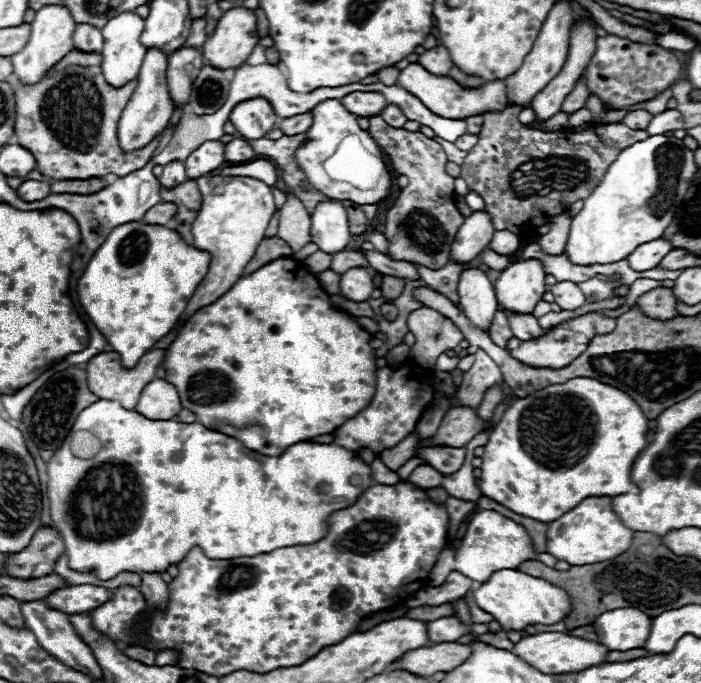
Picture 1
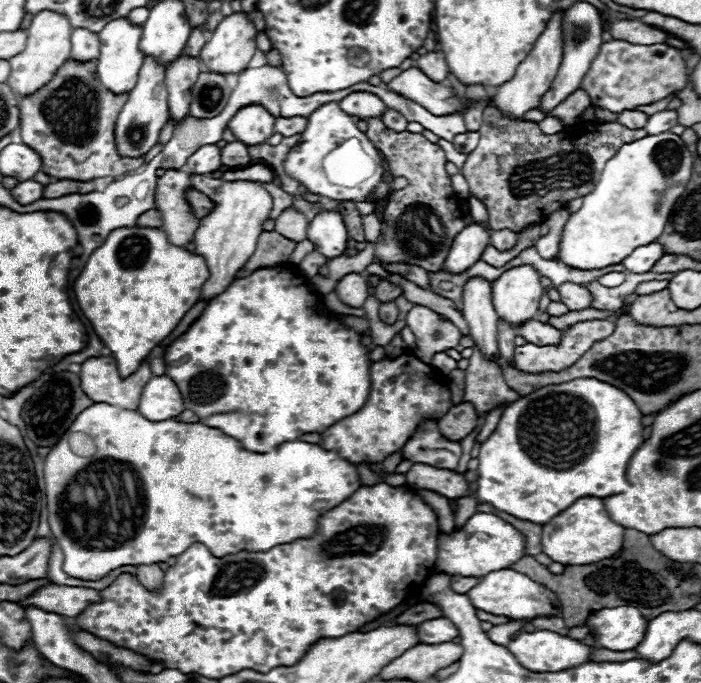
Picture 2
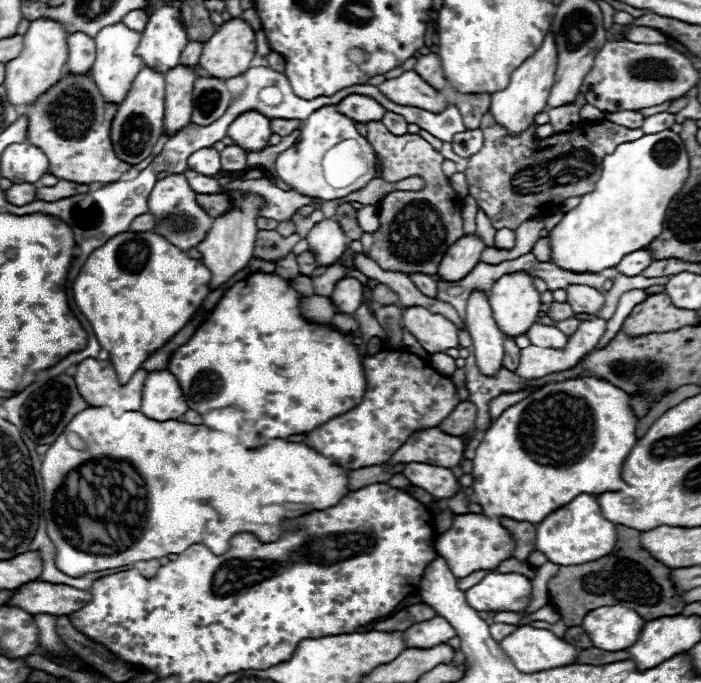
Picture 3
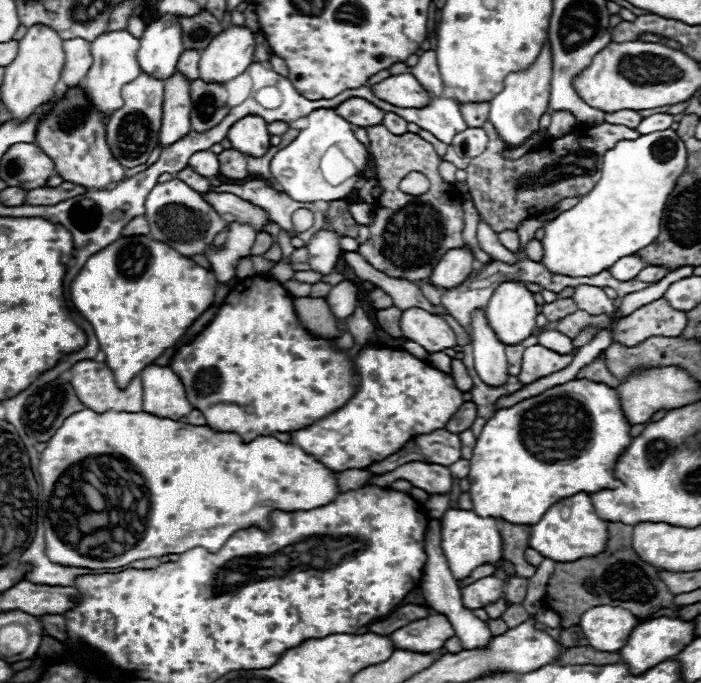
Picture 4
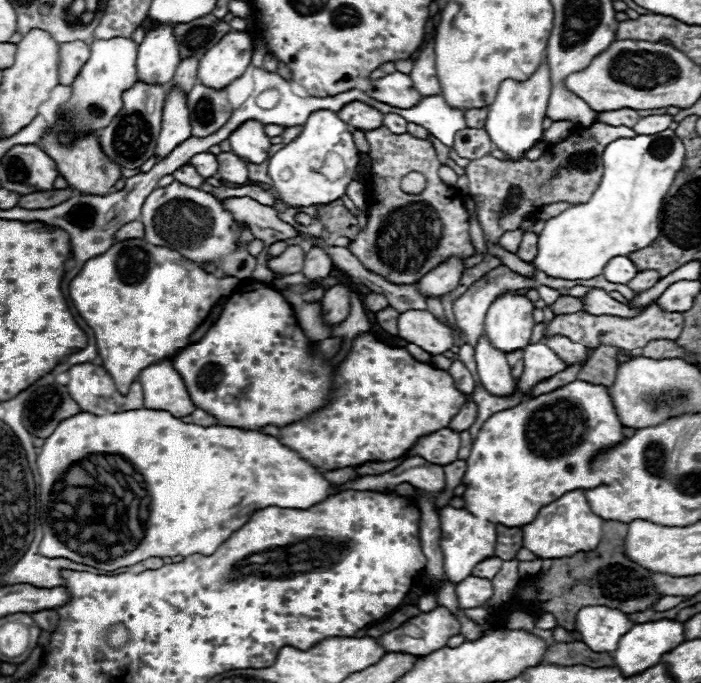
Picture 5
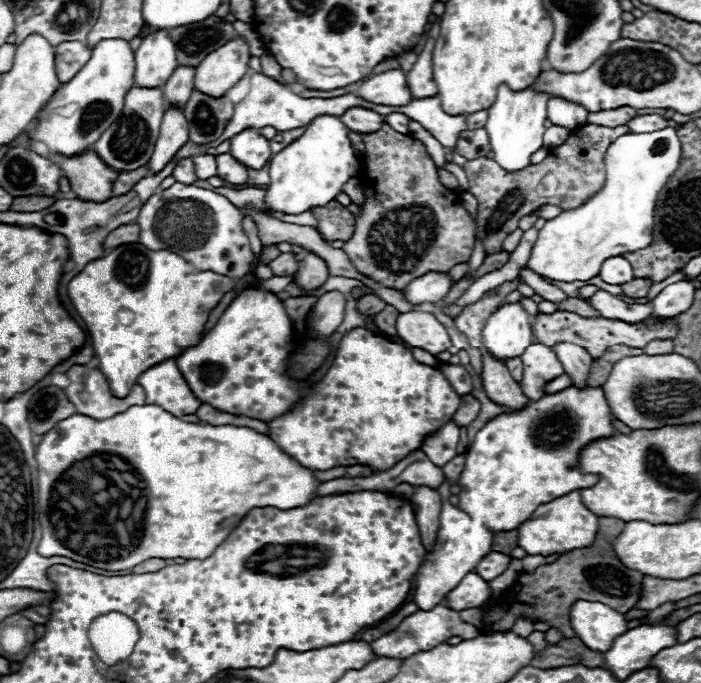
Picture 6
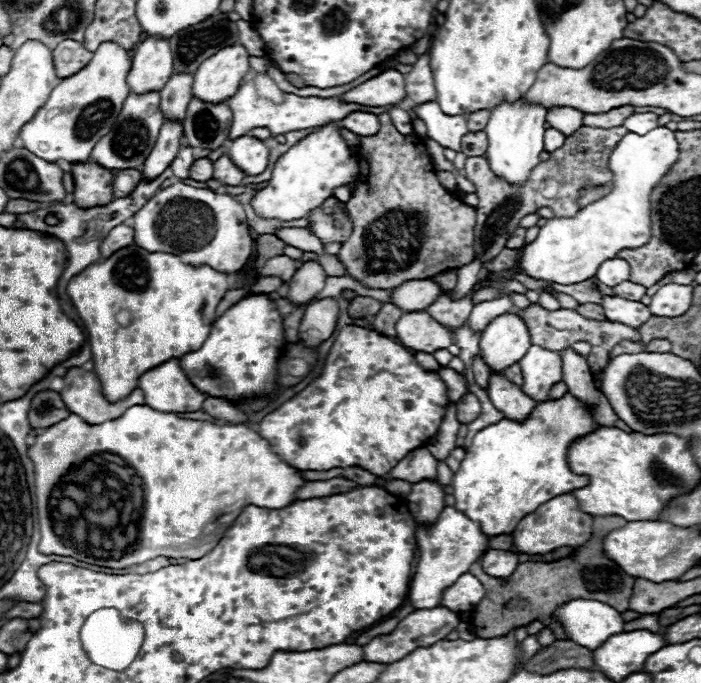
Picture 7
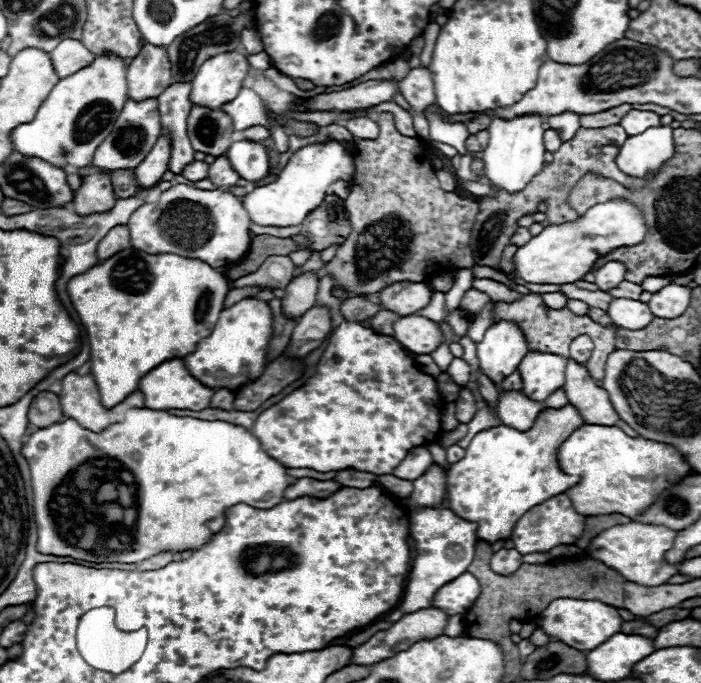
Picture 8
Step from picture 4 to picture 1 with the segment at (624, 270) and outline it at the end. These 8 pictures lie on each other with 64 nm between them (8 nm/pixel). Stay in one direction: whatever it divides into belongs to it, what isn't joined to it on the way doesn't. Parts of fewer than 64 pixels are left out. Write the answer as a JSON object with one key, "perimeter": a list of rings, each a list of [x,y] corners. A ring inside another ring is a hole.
{"perimeter":[[[664,238],[660,240],[652,240],[648,244],[642,244],[640,248],[636,248],[630,256],[628,262],[634,270],[642,272],[642,270],[650,270],[654,266],[658,266],[662,262],[662,258],[672,250],[672,244]]]}

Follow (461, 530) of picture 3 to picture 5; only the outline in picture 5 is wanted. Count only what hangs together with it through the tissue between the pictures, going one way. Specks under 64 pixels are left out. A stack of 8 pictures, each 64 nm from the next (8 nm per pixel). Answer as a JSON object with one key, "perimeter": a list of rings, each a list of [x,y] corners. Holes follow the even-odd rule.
{"perimeter":[[[446,506],[440,510],[440,548],[444,552],[444,570],[448,578],[458,584],[464,578],[468,578],[476,564],[488,560],[488,556],[494,556],[496,550],[496,526],[486,520],[476,520],[474,514],[462,508]]]}

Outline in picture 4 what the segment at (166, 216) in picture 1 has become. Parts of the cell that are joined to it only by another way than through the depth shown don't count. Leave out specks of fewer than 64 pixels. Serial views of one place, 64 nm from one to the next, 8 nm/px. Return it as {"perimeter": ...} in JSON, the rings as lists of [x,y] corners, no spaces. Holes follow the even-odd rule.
{"perimeter":[[[138,216],[138,218],[130,220],[130,222],[124,226],[124,232],[122,232],[122,236],[148,234],[148,232],[150,232],[150,226],[148,226],[148,220],[146,220],[146,216]]]}

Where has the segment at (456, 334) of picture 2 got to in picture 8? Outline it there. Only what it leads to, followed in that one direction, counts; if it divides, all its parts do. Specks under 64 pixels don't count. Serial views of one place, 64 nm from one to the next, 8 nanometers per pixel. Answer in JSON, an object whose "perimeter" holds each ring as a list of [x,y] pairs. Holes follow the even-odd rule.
{"perimeter":[[[410,314],[394,322],[394,338],[414,354],[430,354],[442,344],[442,330],[436,322]]]}

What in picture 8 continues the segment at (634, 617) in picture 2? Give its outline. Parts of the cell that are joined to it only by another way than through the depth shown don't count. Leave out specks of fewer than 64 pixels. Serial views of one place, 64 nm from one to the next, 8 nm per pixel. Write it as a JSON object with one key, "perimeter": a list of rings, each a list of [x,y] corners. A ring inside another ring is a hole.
{"perimeter":[[[560,598],[554,600],[542,614],[540,614],[540,628],[546,630],[552,640],[560,640],[572,648],[580,650],[594,650],[612,634],[620,632],[622,618],[614,606],[608,606],[598,600],[574,600],[574,598]]]}

